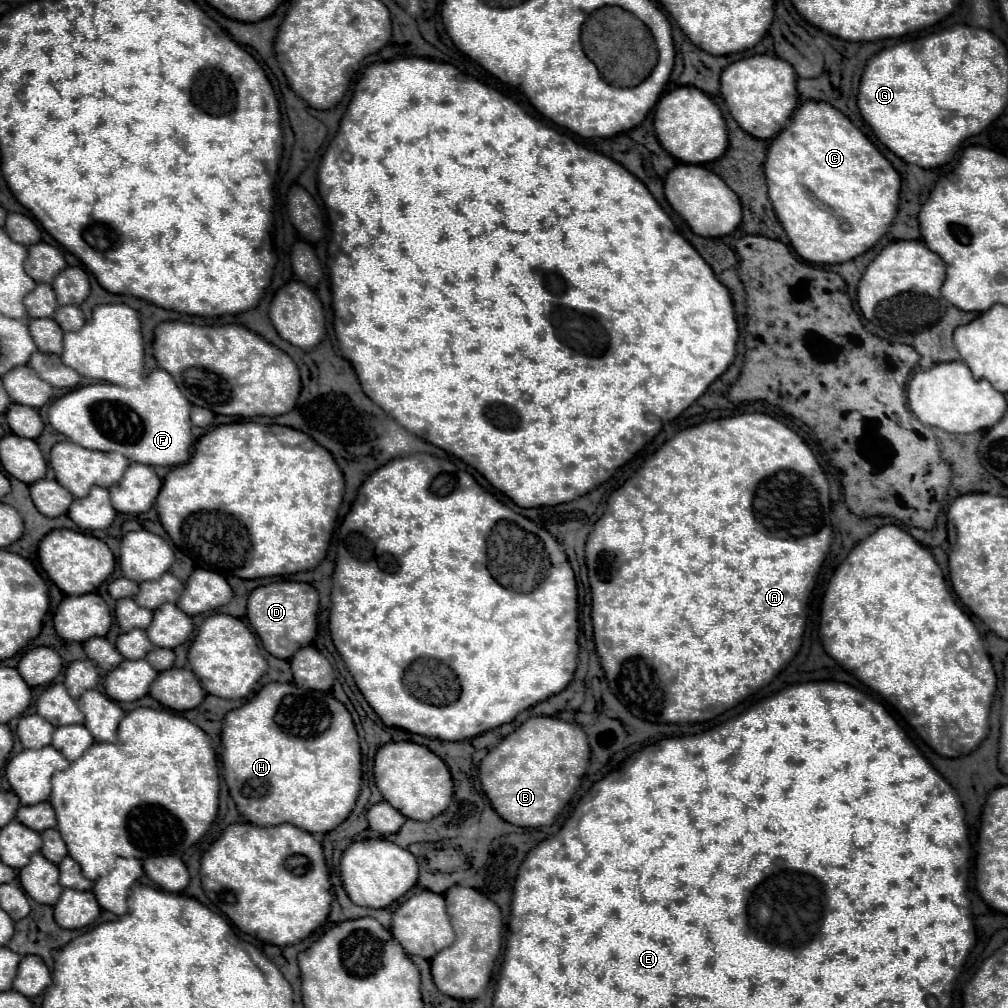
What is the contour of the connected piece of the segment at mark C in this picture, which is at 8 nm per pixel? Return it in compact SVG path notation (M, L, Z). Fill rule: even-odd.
M808 100L804 102L796 114L792 116L788 128L784 128L772 142L770 142L766 154L766 162L764 162L764 174L766 178L766 186L768 186L768 196L770 202L774 206L774 212L780 220L780 224L784 226L790 244L794 246L794 250L808 262L814 264L840 264L840 262L848 262L854 260L856 256L864 254L866 250L870 250L886 232L896 217L898 212L898 202L900 202L900 176L898 172L892 168L892 164L880 154L880 150L864 136L860 129L856 127L840 110L836 110L834 106L830 106L828 102L816 102L816 100Z

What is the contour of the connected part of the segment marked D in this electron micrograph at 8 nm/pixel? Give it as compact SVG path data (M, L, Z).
M280 580L266 586L258 586L248 596L246 617L253 630L260 636L264 648L276 656L288 660L298 648L308 646L316 634L316 610L318 592L312 584Z

